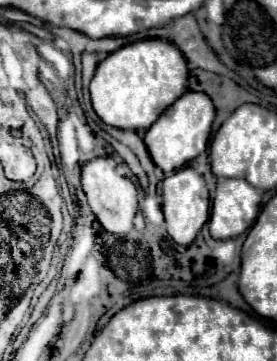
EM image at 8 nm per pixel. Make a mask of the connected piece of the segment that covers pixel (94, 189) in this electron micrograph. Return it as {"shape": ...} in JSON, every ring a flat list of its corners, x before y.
{"shape":[[96,157,92,161,88,161,82,171,80,171,80,183,82,189,86,193,88,205,92,209,92,213,96,215,98,223,114,235,126,235,132,231,132,221,138,209,138,197,136,197,136,187,128,177,120,177,116,173,116,163,112,159,104,159,104,157]]}

